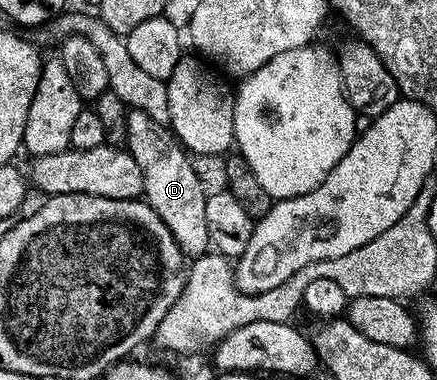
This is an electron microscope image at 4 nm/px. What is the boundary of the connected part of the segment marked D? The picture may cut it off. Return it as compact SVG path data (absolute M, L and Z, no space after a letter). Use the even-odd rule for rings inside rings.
M133 108L129 109L126 115L126 149L130 156L134 156L138 168L142 168L143 201L152 206L154 212L158 212L162 224L166 224L166 228L170 228L174 240L180 245L180 250L185 256L204 254L210 246L206 222L206 189L204 190L203 184L200 183L199 172L192 167L189 151L177 141L177 137L163 121L154 119L146 112Z

